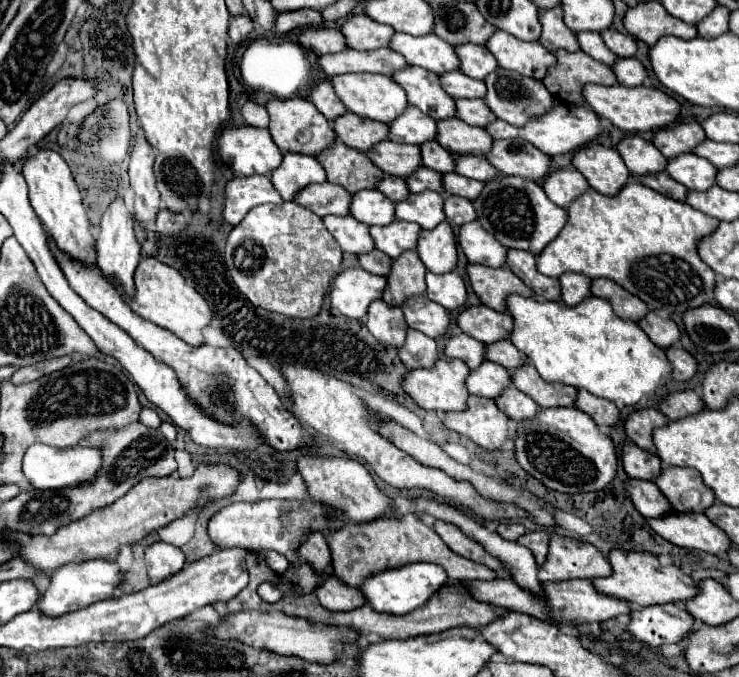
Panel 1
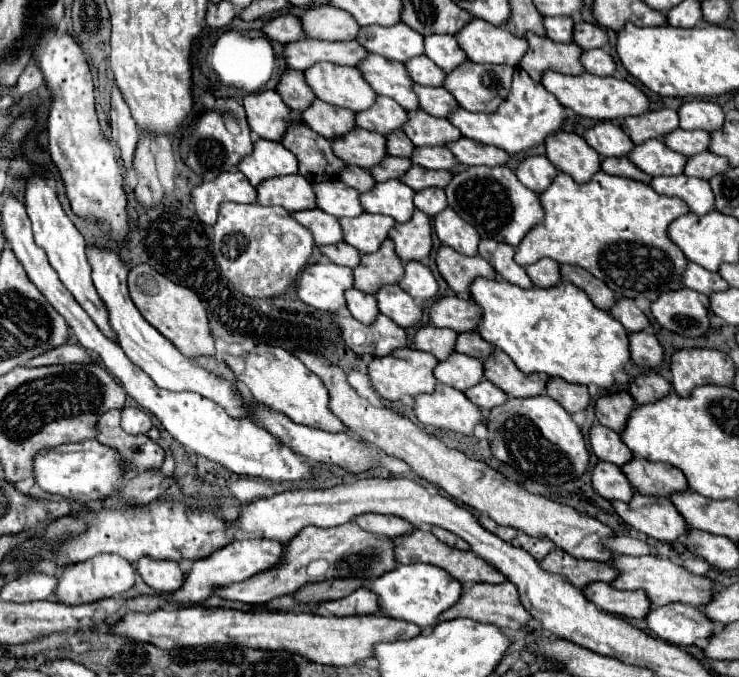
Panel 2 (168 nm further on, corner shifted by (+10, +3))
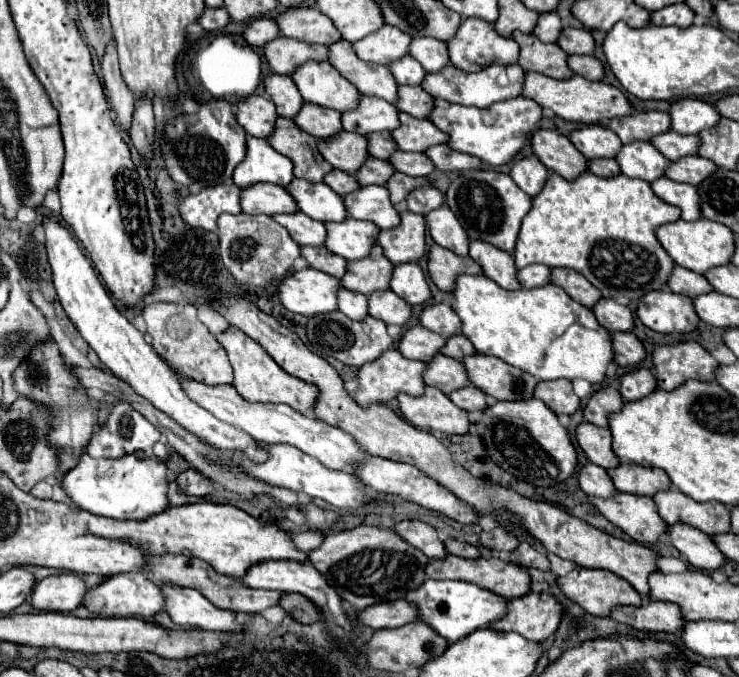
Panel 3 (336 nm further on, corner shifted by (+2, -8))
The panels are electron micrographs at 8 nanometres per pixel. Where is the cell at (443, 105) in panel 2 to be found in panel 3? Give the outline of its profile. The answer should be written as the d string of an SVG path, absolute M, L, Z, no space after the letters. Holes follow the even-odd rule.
M399 85L399 101L395 105L399 111L405 111L417 119L429 119L433 111L433 97L421 87Z

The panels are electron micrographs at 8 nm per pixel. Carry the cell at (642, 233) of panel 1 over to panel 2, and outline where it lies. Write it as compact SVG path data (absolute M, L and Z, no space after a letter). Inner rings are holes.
M557 172L549 188L543 194L539 194L539 200L541 200L545 218L541 224L535 224L517 246L515 262L519 266L533 264L543 256L553 258L559 264L575 264L591 272L595 278L603 280L615 292L617 298L645 296L647 300L653 302L663 292L683 288L681 274L685 270L687 258L667 238L667 226L675 218L689 212L687 204L683 204L681 198L661 196L653 192L653 188L645 182L623 178L623 176L611 176L605 172L597 172L585 184L577 184L565 172Z

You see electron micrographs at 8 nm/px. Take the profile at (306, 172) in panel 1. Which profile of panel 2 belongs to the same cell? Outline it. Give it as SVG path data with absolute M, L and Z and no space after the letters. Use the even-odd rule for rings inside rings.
M257 138L253 142L253 152L241 158L237 168L253 186L257 186L265 178L297 174L297 158L283 144Z

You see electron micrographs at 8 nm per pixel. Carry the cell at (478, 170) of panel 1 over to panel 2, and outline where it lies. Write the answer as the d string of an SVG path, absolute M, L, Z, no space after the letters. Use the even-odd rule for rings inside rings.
M417 146L409 160L431 170L453 170L457 166L457 158L445 146Z

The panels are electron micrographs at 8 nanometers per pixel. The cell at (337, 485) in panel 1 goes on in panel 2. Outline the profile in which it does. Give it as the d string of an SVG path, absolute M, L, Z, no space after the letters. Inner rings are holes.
M361 514L355 518L355 522L363 530L385 538L401 538L407 536L409 530L413 530L413 526L407 520L397 516L383 516L383 514Z

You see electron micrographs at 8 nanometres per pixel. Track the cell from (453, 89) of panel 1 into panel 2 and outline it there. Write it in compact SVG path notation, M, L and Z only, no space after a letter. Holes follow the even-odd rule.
M415 56L413 60L403 62L405 70L409 72L409 78L413 78L417 84L423 86L441 86L445 72L441 68L437 68L437 64L433 64L427 56Z

